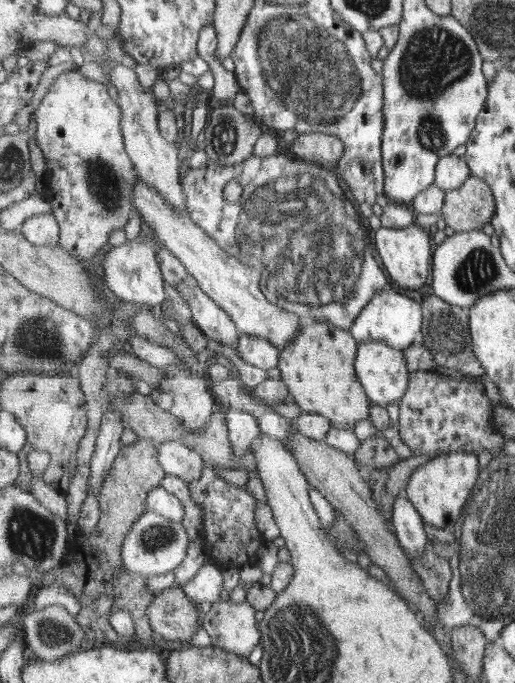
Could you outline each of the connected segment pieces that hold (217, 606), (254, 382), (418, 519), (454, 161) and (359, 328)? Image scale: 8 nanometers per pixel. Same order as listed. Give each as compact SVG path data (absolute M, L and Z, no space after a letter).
M219 600L212 603L205 607L202 624L211 635L213 646L242 657L248 658L262 642L262 634L259 623L257 623L257 614L255 614L255 608L251 606L249 601L235 604L233 601L223 602Z
M207 338L207 344L209 344L209 346L207 346L209 353L219 352L231 361L232 365L236 368L236 372L242 384L249 386L250 389L253 390L257 385L268 380L267 372L247 363L247 361L243 361L240 357L239 350L209 338Z
M399 497L394 503L393 520L393 529L398 540L414 562L415 558L420 558L424 554L426 546L430 544L425 534L424 518L408 497Z
M451 154L443 157L437 163L434 183L443 190L450 191L459 189L472 175L472 170L465 160L465 156Z
M387 289L377 294L372 302L365 306L365 310L361 312L350 332L358 344L381 341L404 352L422 338L422 329L421 303L415 302L409 296L398 294L397 291Z

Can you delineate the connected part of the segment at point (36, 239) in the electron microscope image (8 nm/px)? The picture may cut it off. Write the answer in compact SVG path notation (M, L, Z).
M53 212L28 218L21 231L33 244L46 247L60 244L60 224Z

